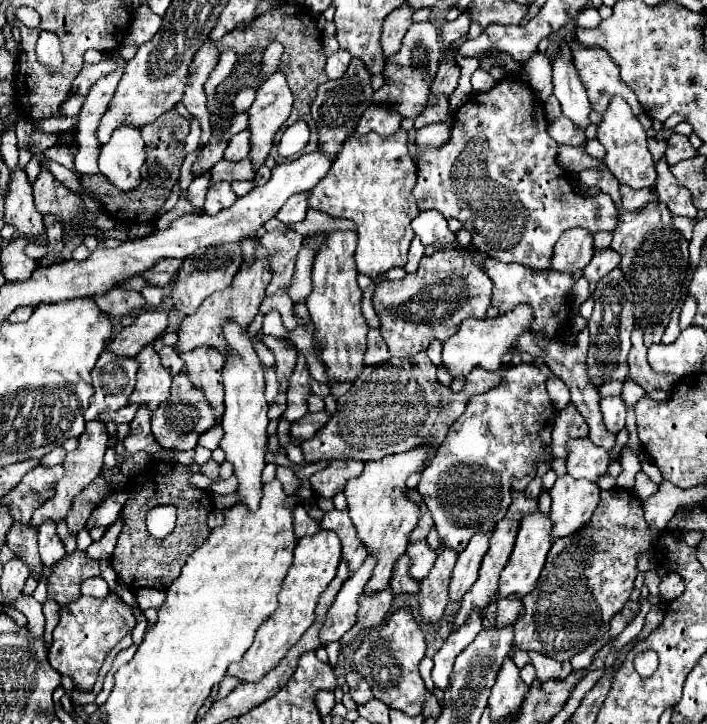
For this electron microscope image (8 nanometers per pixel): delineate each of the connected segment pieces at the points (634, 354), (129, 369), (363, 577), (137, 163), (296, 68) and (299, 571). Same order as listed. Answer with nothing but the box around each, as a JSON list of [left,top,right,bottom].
[[628,325,678,393],[84,351,136,421],[320,555,376,647],[98,125,146,191],[216,3,328,151],[228,531,342,681]]

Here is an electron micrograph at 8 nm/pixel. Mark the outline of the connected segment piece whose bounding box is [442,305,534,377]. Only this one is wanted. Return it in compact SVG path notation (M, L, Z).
M518 305L512 311L498 315L494 319L464 319L464 323L460 325L460 331L452 339L444 341L442 363L448 367L448 371L454 377L468 375L474 367L482 367L486 371L498 371L502 367L504 353L512 351L518 337L530 331L532 319L534 315L530 305Z

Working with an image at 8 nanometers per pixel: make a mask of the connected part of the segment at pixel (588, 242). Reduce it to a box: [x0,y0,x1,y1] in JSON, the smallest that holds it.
[550,229,594,273]

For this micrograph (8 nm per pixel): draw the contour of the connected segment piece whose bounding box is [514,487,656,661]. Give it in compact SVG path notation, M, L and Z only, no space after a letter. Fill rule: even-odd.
M622 487L600 491L600 503L590 523L574 535L560 537L552 543L536 589L522 597L524 611L516 621L514 645L524 651L540 651L544 655L552 655L552 659L566 661L598 641L610 629L612 615L624 607L634 589L634 579L638 575L638 557L654 549L654 543L656 537L644 521L642 501L638 495Z

